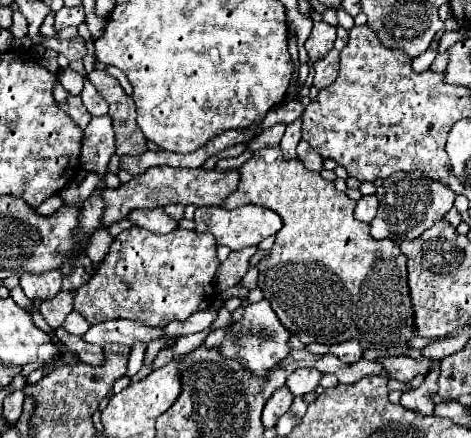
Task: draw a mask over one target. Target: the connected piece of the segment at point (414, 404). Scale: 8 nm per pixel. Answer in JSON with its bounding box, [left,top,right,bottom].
[401,360,440,415]

